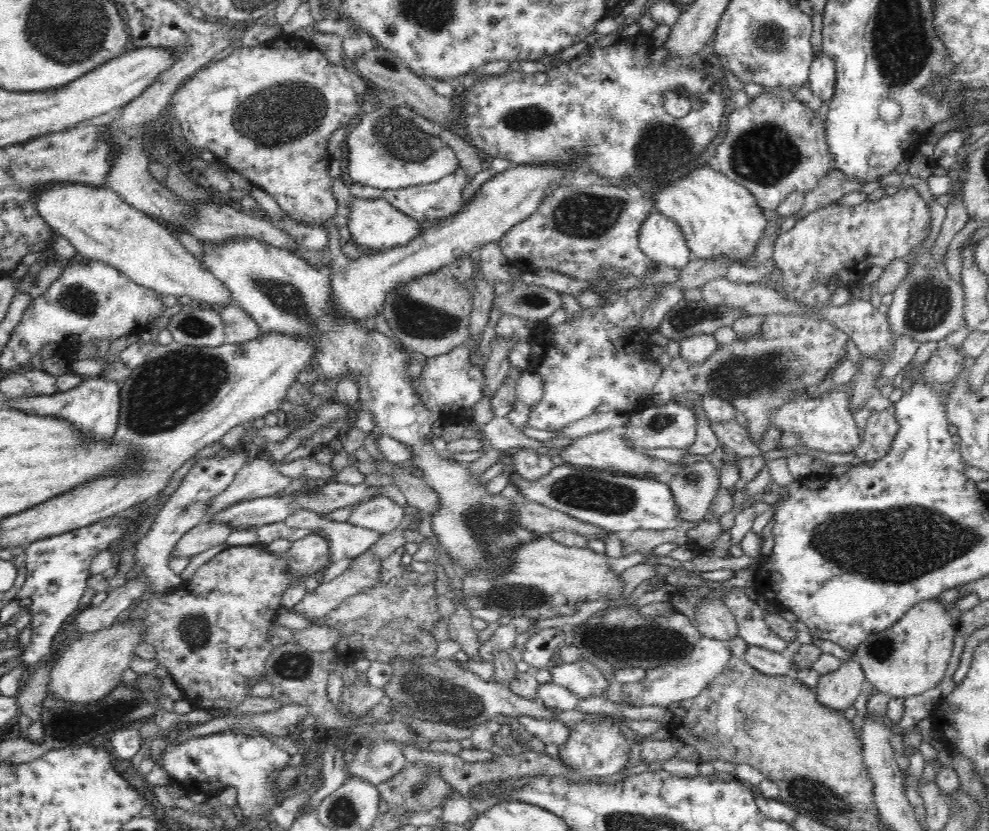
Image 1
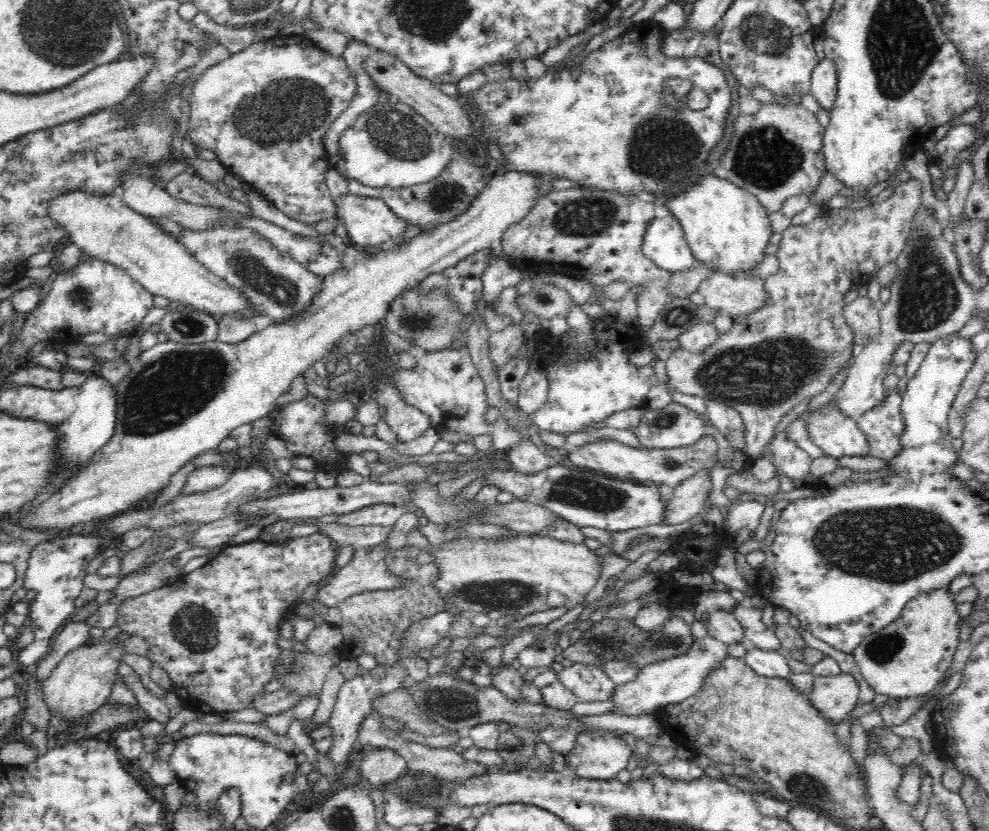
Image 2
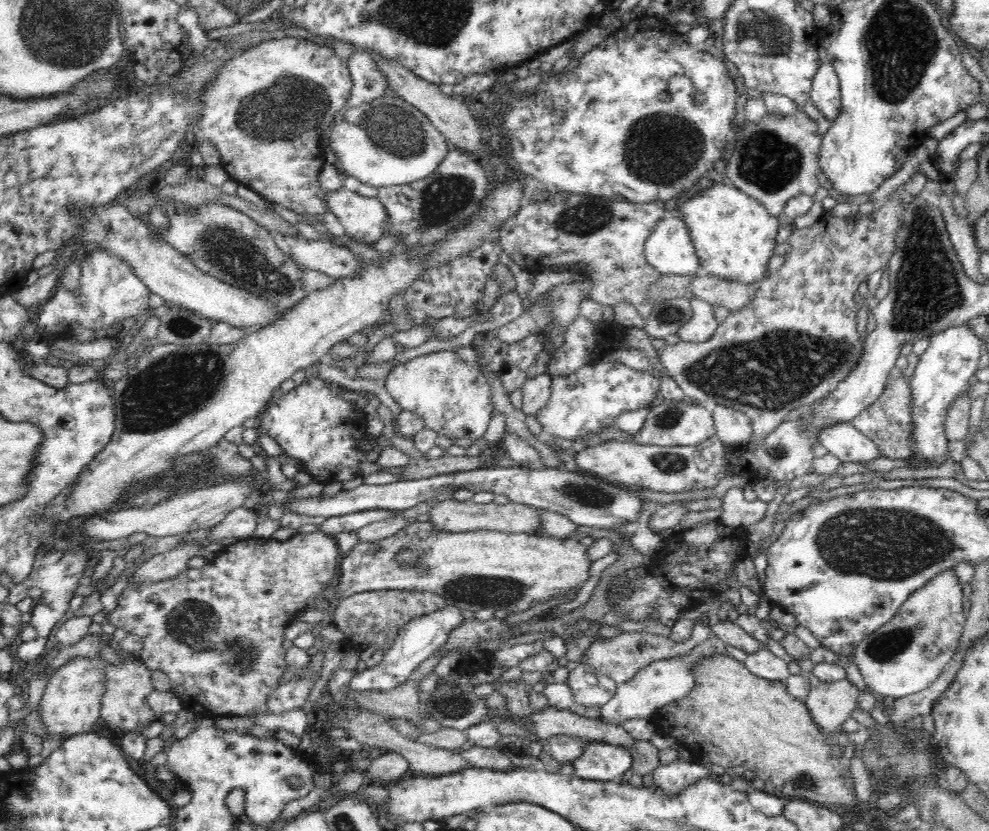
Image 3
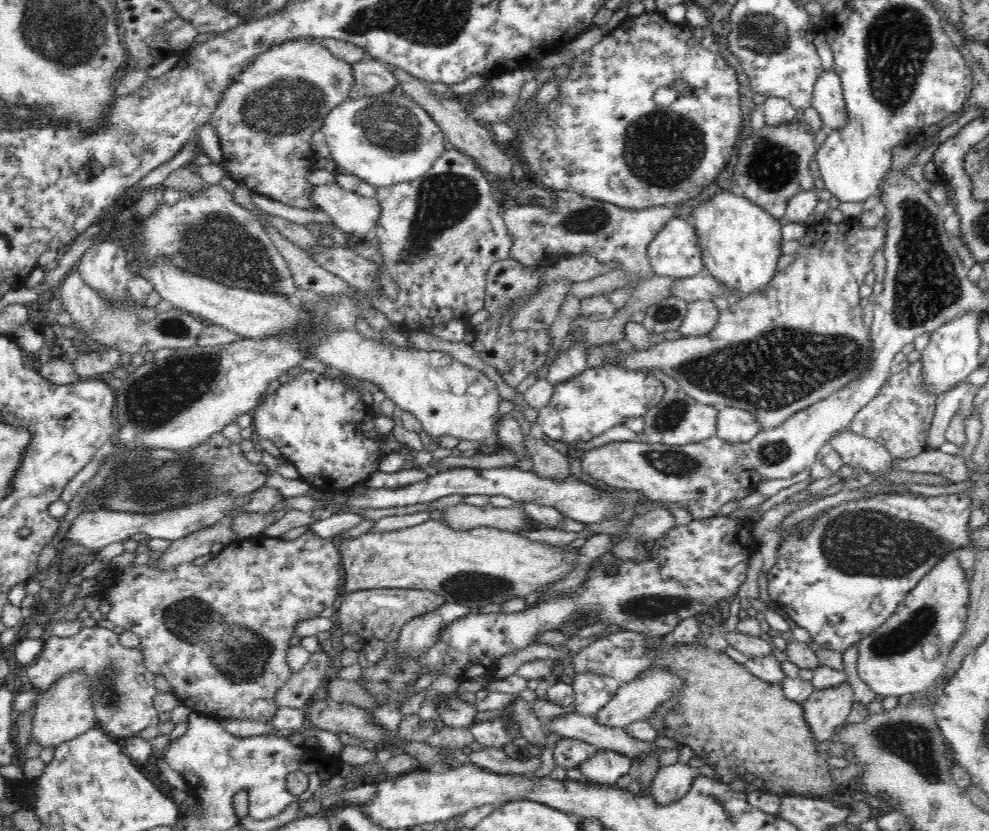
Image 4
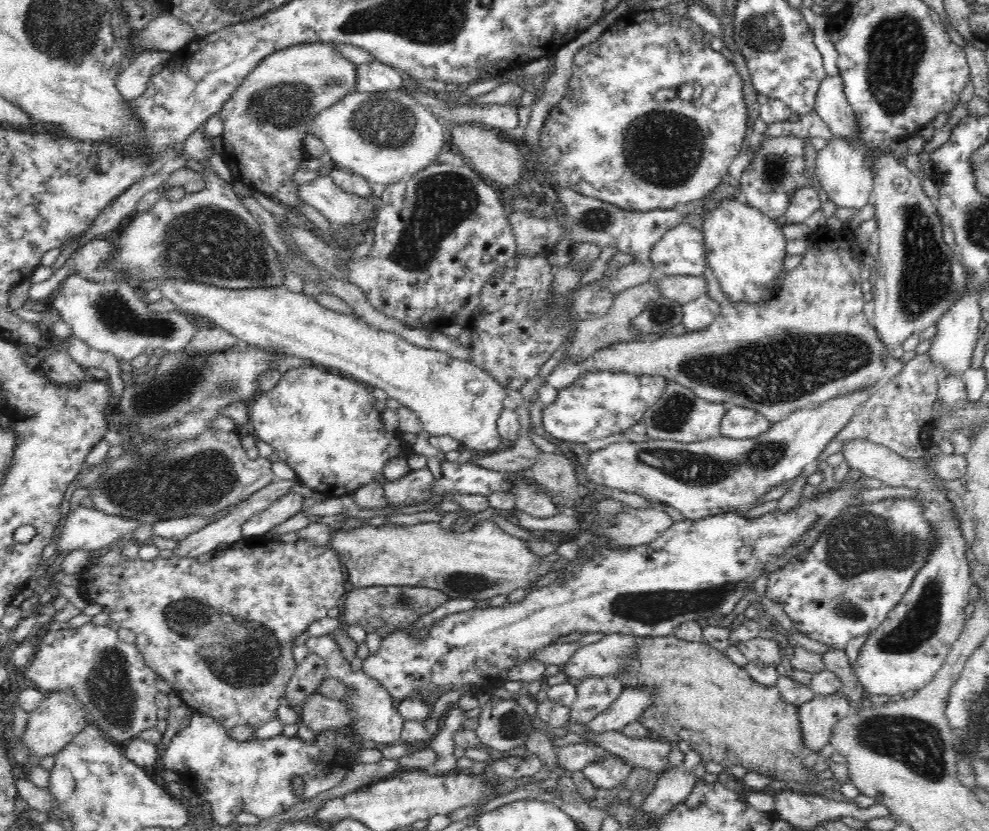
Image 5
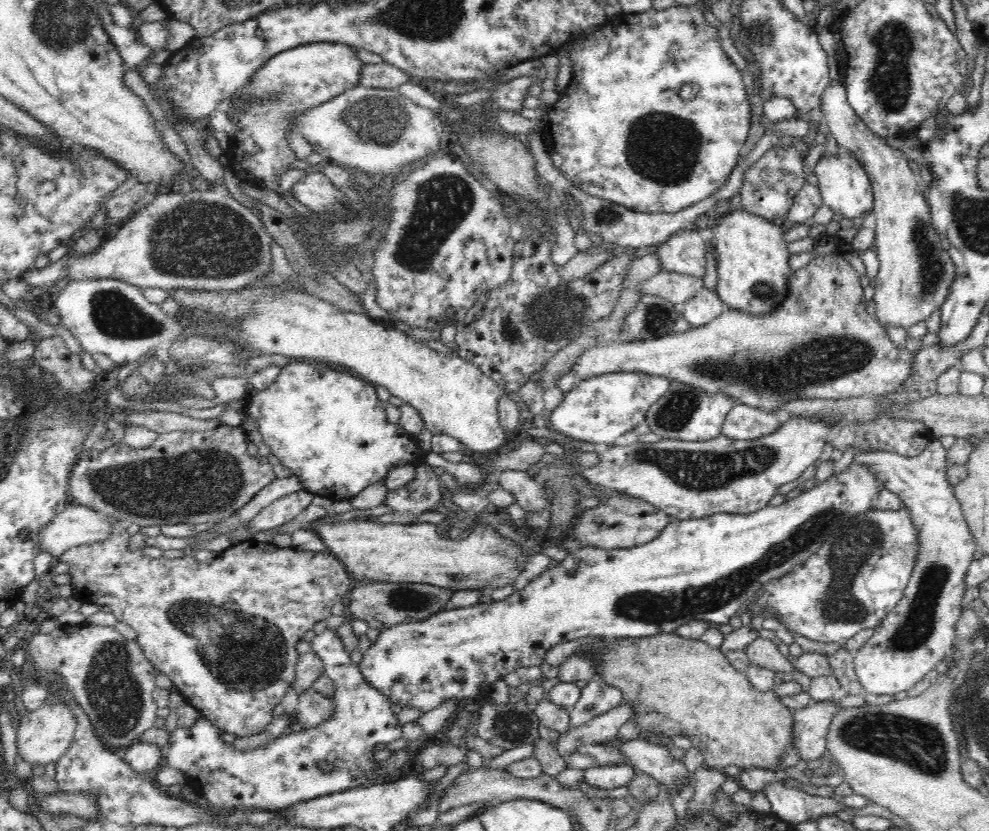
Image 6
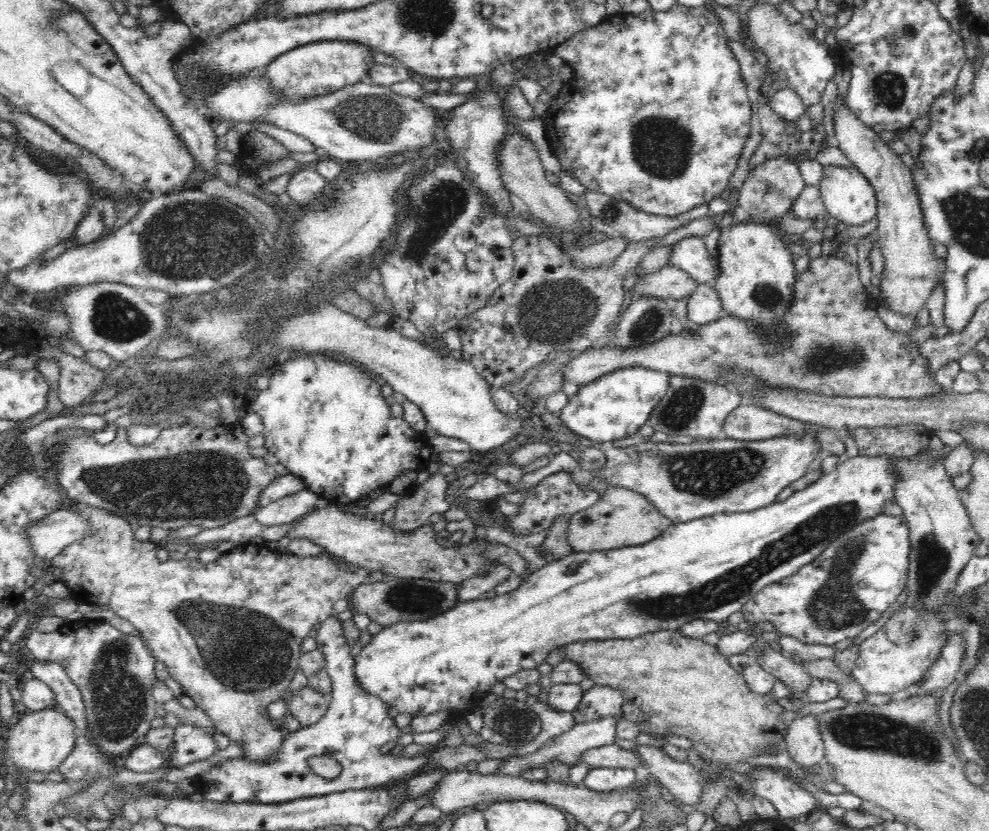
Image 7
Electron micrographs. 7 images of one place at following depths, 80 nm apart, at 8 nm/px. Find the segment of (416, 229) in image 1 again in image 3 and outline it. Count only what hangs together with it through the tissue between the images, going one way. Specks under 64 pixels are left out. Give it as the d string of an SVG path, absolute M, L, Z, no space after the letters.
M342 188L338 191L326 193L326 205L328 210L338 217L345 229L345 237L354 239L356 242L364 242L373 245L380 240L388 228L388 211L382 201L376 197L360 196Z

